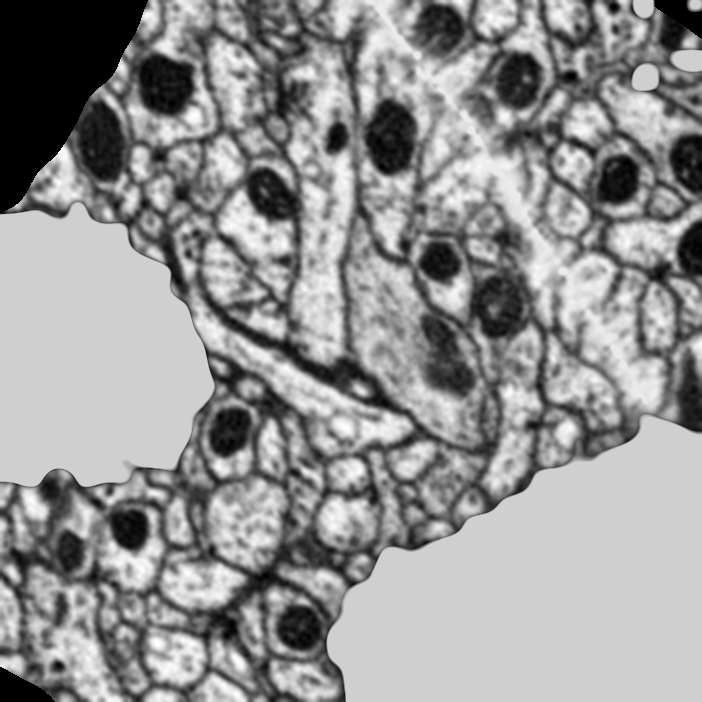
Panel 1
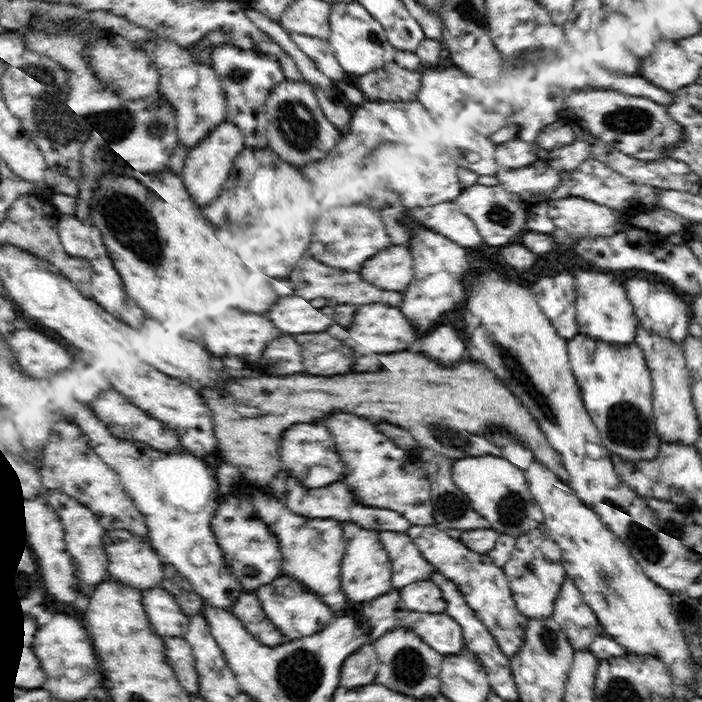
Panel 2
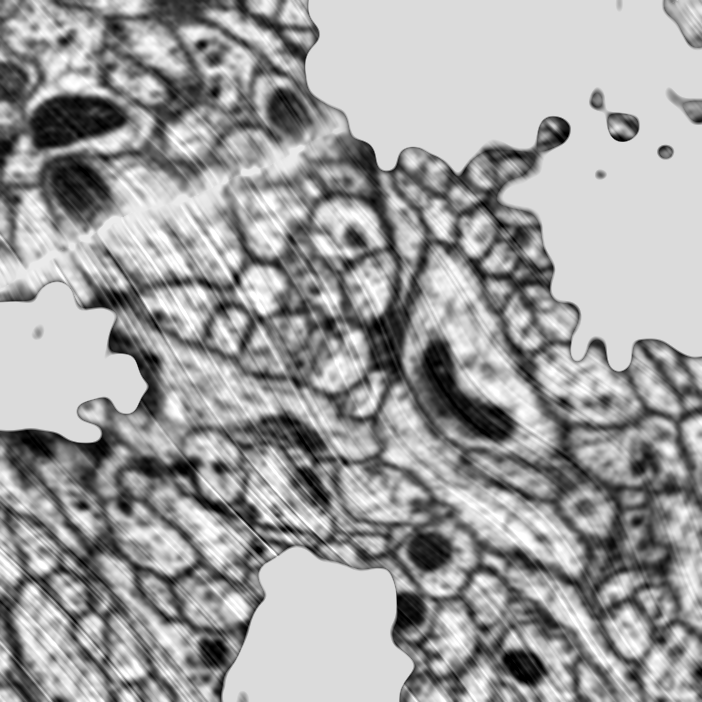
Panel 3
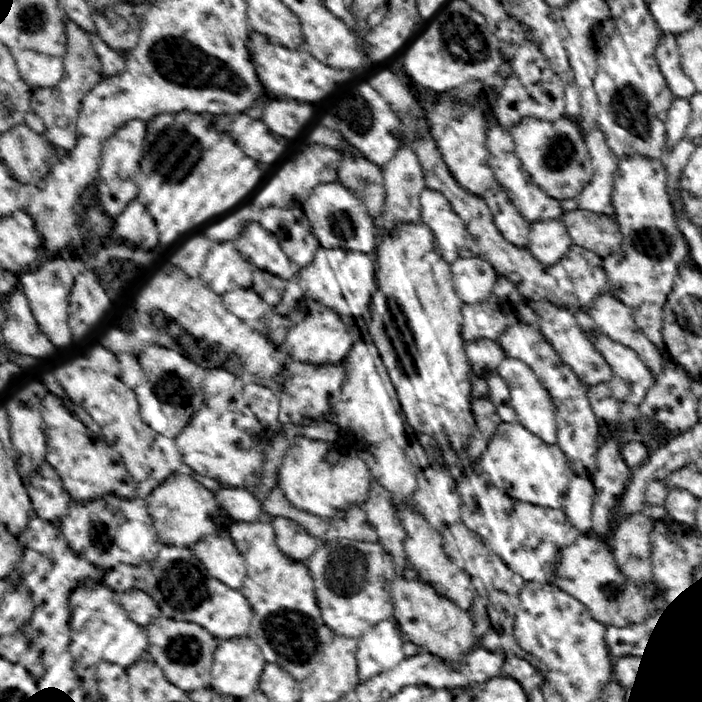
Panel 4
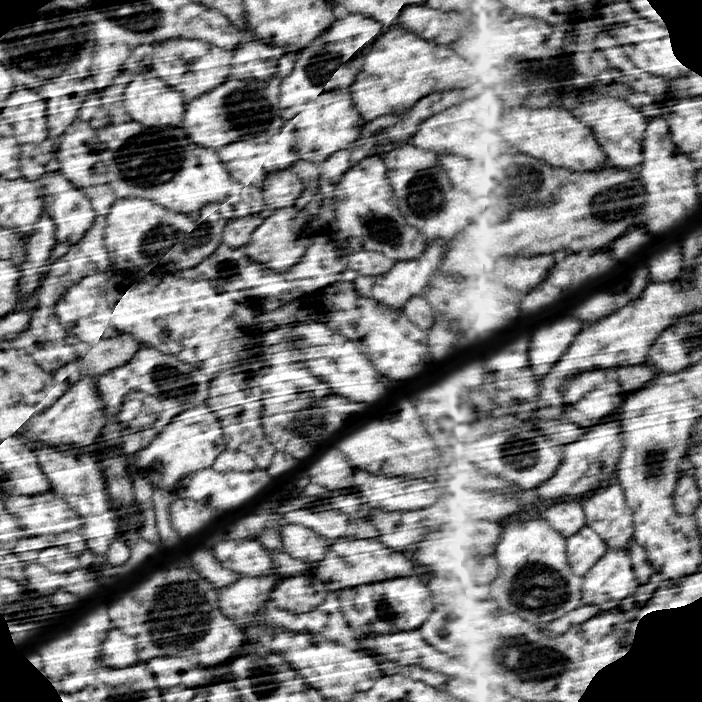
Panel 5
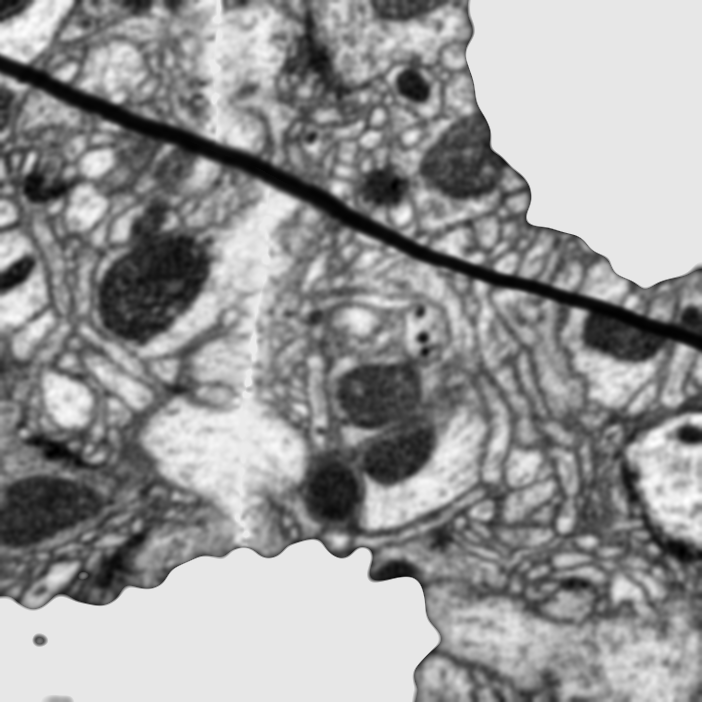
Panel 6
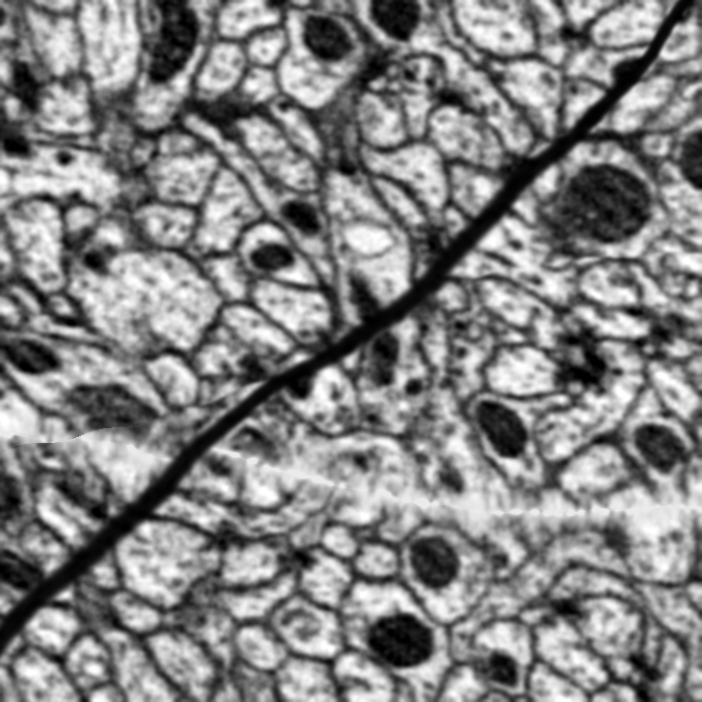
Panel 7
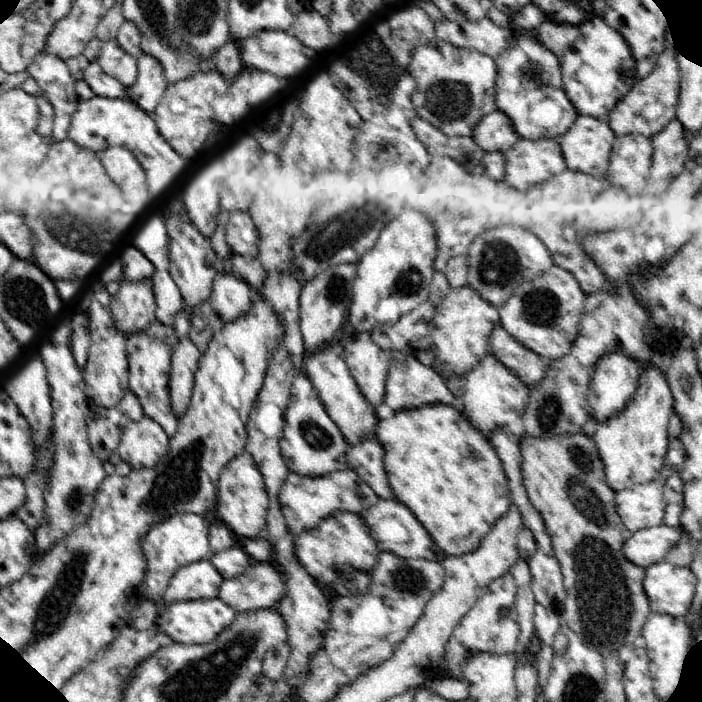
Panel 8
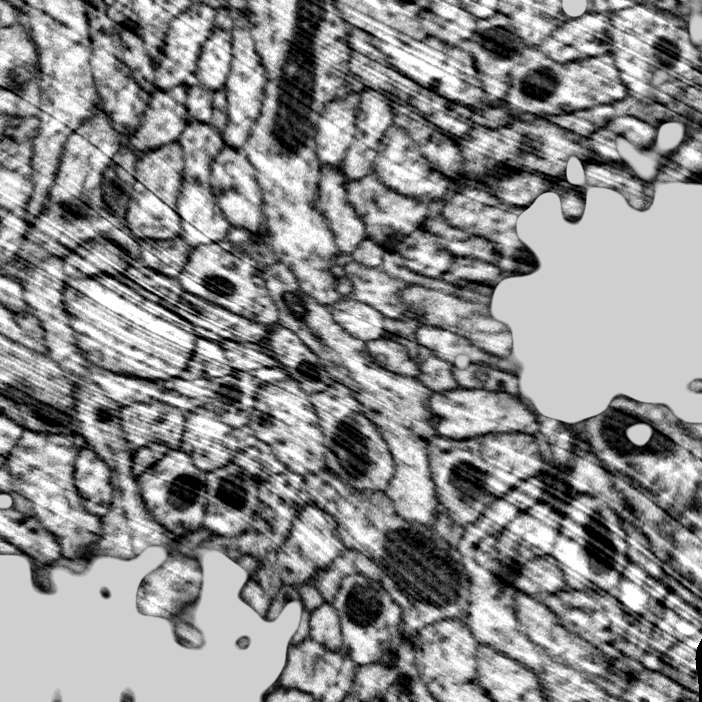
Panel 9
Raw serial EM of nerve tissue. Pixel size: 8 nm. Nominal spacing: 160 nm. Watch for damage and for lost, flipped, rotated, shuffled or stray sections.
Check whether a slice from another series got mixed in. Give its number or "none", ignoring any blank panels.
6

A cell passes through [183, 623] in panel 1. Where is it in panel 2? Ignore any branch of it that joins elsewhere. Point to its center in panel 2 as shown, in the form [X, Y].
[398, 83]

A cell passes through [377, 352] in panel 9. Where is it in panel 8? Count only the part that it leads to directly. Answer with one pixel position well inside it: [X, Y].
[240, 233]

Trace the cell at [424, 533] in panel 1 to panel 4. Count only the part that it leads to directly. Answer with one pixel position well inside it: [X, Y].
[261, 249]

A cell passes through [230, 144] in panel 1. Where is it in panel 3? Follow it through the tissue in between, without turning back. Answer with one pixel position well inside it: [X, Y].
[655, 389]

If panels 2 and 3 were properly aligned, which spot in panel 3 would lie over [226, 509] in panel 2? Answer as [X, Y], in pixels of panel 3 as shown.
[131, 492]

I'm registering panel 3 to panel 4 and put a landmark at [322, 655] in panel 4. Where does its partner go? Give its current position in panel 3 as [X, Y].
[431, 624]

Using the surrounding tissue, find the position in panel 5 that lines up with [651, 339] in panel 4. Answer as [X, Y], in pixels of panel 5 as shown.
[178, 576]

